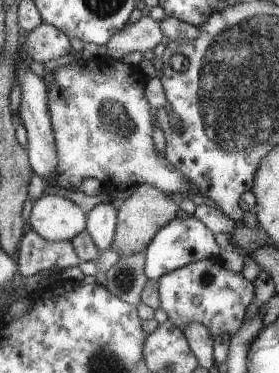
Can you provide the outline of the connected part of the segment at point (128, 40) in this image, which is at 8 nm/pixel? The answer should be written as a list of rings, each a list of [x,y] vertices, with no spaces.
[[[142,16],[138,22],[115,33],[110,41],[106,42],[107,56],[121,61],[129,52],[147,52],[163,40],[163,35],[159,21]]]

